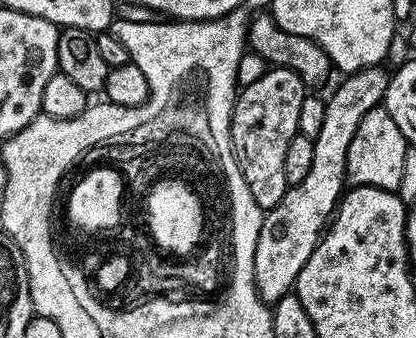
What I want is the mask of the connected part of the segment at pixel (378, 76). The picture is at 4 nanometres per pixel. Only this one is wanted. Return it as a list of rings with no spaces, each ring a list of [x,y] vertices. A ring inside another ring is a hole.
[[[378,66],[348,73],[342,79],[345,81],[327,96],[323,127],[313,140],[315,155],[307,178],[298,184],[290,184],[281,201],[265,212],[259,242],[255,242],[255,286],[261,299],[270,306],[296,289],[299,270],[307,266],[307,258],[311,258],[317,241],[339,207],[347,188],[347,146],[351,146],[363,116],[384,101],[391,76],[383,69]]]

